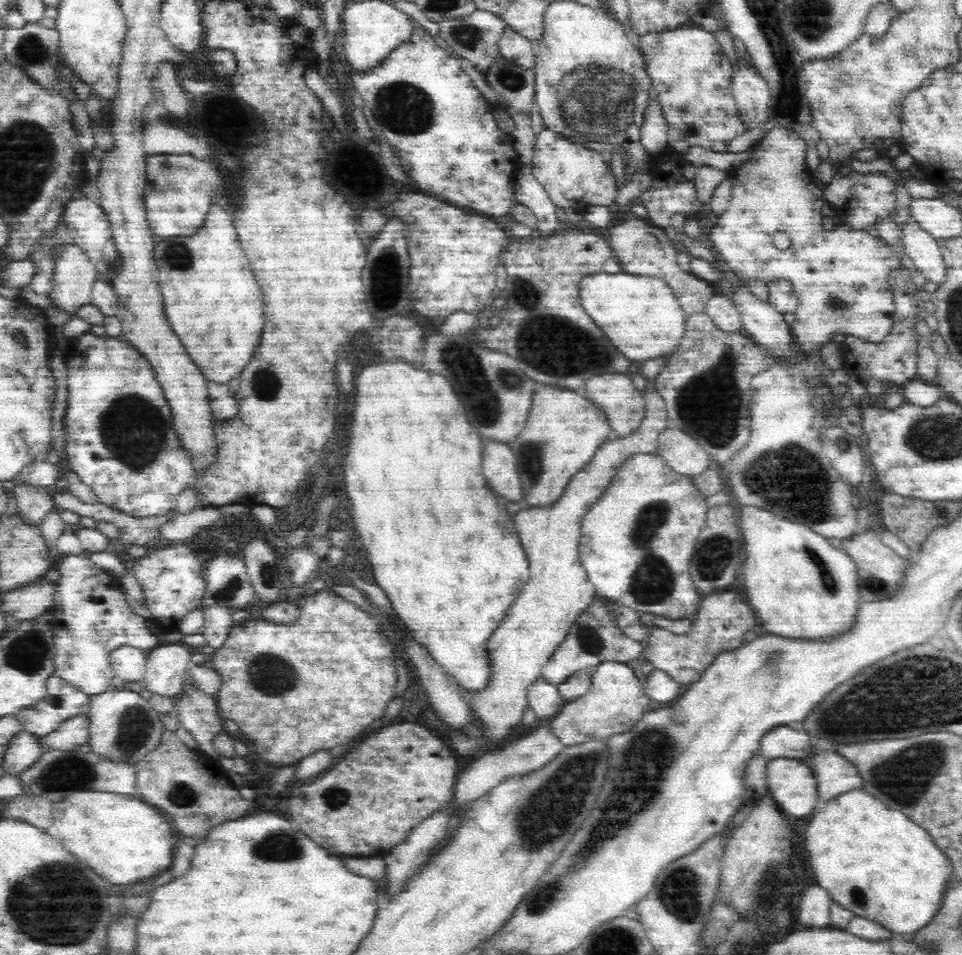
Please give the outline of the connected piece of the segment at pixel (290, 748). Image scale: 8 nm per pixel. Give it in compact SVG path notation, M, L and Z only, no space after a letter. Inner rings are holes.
M324 588L318 590L318 592L306 590L296 593L295 599L298 602L302 616L294 624L274 622L264 616L248 616L241 622L232 622L228 626L228 634L226 634L224 642L216 648L214 653L207 656L207 663L214 669L220 679L220 688L214 696L219 716L223 719L230 718L236 721L240 733L248 736L260 756L265 760L278 762L278 764L292 764L294 760L300 760L300 758L304 758L304 756L308 756L308 754L312 754L320 748L332 749L340 742L350 742L354 736L357 739L363 730L370 728L373 722L382 719L389 703L395 701L393 692L396 688L396 682L398 682L394 647L388 643L384 633L380 631L382 621L378 621L374 615L362 610L360 606L350 602L348 598L340 596L335 591L324 590Z

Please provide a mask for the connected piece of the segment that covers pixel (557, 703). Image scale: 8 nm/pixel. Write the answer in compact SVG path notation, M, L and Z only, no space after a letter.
M540 676L526 690L527 708L532 710L536 720L550 720L556 717L564 708L565 702L558 695L556 685L546 683Z

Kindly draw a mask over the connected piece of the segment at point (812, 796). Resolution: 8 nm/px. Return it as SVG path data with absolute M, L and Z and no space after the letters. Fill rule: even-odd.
M770 758L764 770L764 785L775 806L784 813L805 816L818 805L816 783L810 768L796 758Z

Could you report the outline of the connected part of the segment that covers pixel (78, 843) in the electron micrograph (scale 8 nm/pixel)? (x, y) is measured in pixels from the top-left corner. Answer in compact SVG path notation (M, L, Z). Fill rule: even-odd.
M81 790L69 792L54 803L52 824L48 830L54 838L62 840L62 844L80 860L84 860L96 874L112 880L114 884L128 884L142 878L148 878L170 864L172 858L172 832L168 822L149 804L140 802L134 796L116 792L100 792L98 790Z

